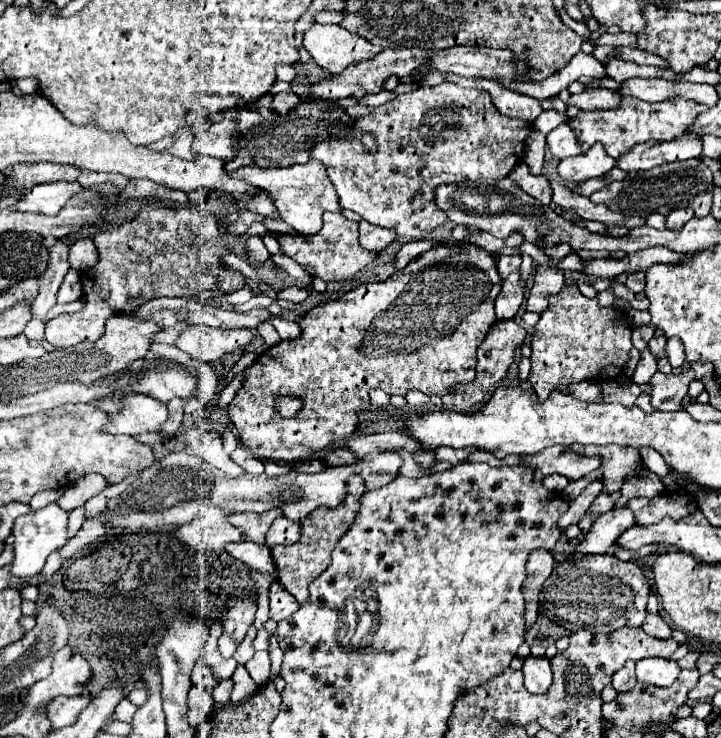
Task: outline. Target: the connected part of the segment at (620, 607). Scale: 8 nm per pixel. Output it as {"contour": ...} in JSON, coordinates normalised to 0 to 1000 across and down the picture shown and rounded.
{"contour":[[[816,751],[807,762],[782,762],[768,775],[763,783],[755,789],[755,797],[749,802],[749,832],[763,837],[766,843],[782,848],[791,856],[802,854],[818,854],[818,856],[852,856],[865,848],[890,848],[899,829],[896,829],[896,816],[904,805],[902,786],[893,780],[893,772],[882,762],[863,762],[849,751]]]}

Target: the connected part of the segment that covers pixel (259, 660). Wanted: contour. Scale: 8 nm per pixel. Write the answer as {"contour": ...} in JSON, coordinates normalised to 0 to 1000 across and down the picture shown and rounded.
{"contour":[[[355,883],[352,892],[341,900],[341,908],[344,908],[347,919],[350,919],[358,930],[369,927],[372,913],[374,913],[374,889],[372,889],[372,883]]]}

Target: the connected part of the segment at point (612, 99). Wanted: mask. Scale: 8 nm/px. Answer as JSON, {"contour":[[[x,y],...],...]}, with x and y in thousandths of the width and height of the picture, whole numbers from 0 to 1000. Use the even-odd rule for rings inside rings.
{"contour":[[[816,119],[807,127],[791,130],[791,141],[804,149],[840,149],[857,146],[857,136],[863,136],[860,125],[849,125],[843,119]]]}

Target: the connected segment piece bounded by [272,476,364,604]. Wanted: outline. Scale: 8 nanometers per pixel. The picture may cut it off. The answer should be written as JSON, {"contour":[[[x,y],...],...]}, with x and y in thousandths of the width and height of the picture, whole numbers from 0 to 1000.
{"contour":[[[488,645],[483,650],[483,672],[469,688],[438,688],[427,702],[416,707],[422,715],[422,724],[411,737],[377,740],[377,753],[388,775],[386,789],[413,813],[413,818],[419,818],[427,810],[427,791],[433,791],[447,778],[447,772],[458,764],[458,753],[466,734],[480,724],[480,718],[485,715],[485,707],[491,707],[491,699],[499,688],[502,669],[505,669],[502,648]]]}

